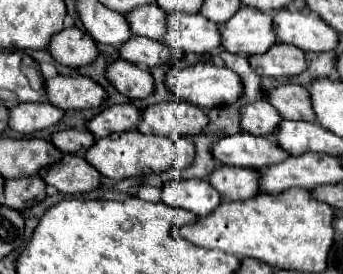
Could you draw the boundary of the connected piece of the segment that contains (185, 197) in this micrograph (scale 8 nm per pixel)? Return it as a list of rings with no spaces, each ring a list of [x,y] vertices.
[[[175,179],[163,189],[163,203],[207,217],[219,207],[219,191],[205,179]]]

